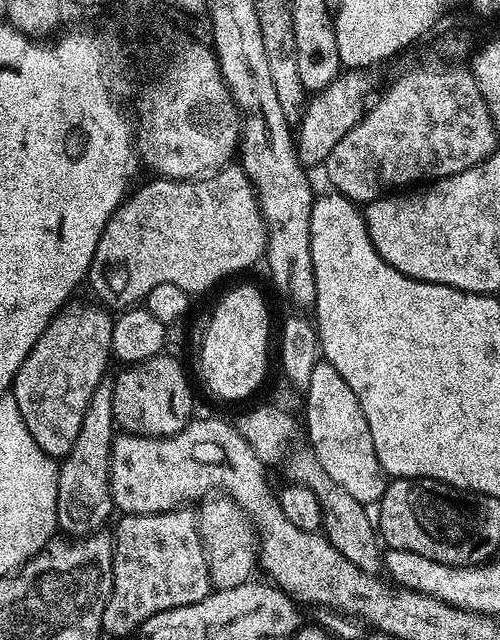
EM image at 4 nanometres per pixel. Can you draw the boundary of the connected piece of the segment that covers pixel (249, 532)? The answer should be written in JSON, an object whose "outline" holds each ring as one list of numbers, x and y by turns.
{"outline":[[212,494,197,504,195,528,199,532,212,589,241,586,257,568,257,533,251,519,229,497]]}

